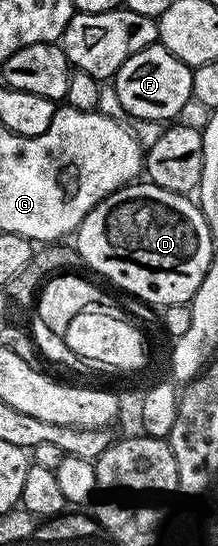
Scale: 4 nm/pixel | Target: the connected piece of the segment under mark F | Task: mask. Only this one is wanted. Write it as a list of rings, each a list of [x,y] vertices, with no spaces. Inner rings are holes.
[[[153,45],[141,48],[115,73],[113,85],[119,102],[127,114],[135,118],[144,118],[147,122],[163,122],[175,120],[179,113],[186,108],[187,102],[192,101],[193,88],[192,67],[186,66],[177,56],[170,54],[164,46]]]

